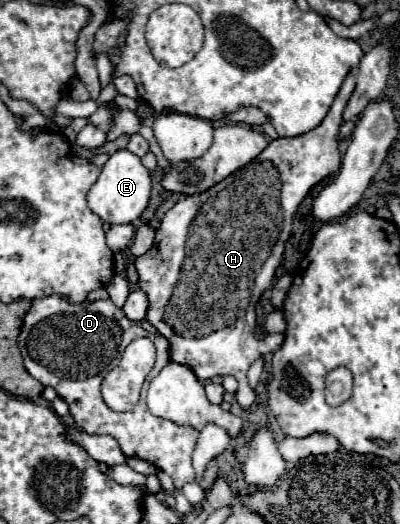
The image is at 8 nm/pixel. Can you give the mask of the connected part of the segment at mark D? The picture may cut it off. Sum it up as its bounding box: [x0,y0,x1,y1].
[19,295,199,489]

